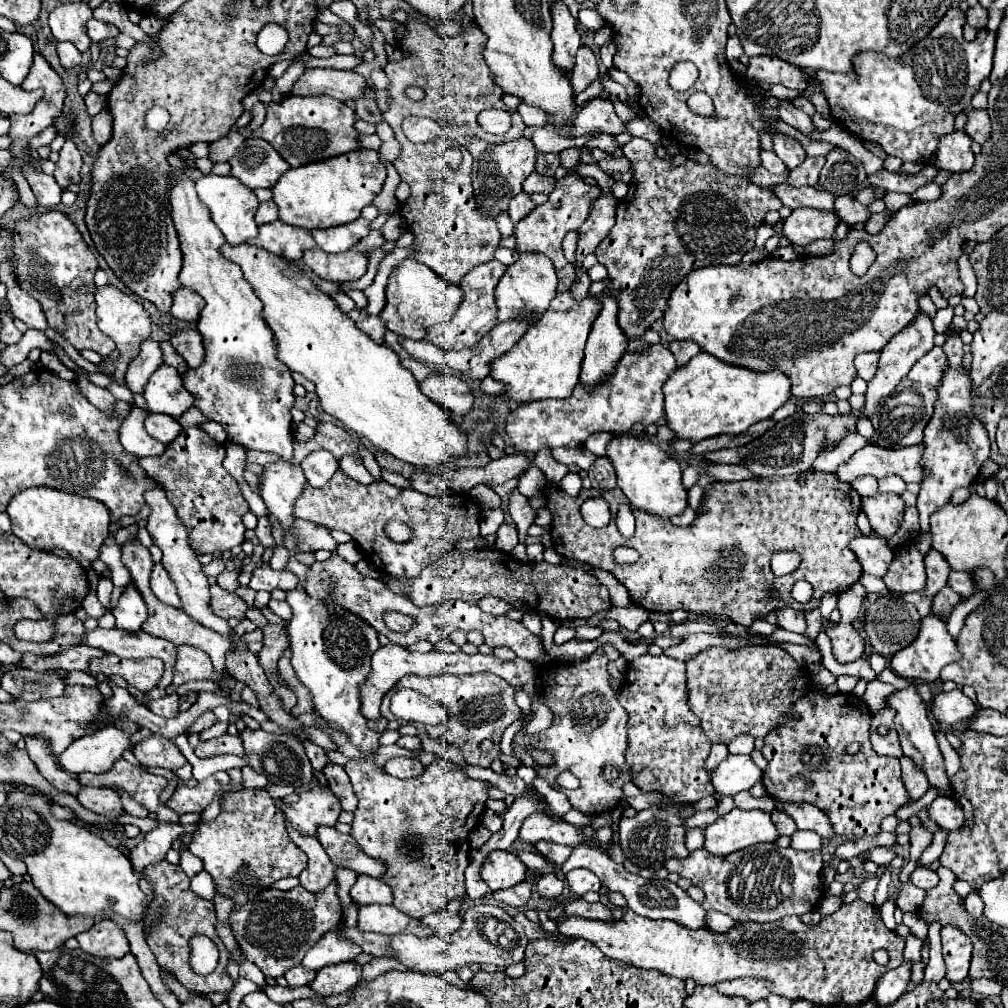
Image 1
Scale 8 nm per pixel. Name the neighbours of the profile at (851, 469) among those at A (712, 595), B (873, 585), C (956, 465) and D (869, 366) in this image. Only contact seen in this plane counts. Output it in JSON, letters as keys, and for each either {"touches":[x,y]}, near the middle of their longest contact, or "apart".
{"A":{"touches":[840,480]},"B":"apart","C":{"touches":[921,463]},"D":"apart"}

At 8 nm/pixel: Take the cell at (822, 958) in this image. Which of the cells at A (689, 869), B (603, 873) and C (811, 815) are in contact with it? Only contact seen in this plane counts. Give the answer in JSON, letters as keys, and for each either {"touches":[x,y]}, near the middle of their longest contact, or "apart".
{"A":{"touches":[769,921]},"B":{"touches":[666,919]},"C":"apart"}

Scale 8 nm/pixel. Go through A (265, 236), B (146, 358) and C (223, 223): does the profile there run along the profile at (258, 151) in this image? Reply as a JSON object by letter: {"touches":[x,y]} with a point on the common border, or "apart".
{"A":"apart","B":"apart","C":{"touches":[241,182]}}

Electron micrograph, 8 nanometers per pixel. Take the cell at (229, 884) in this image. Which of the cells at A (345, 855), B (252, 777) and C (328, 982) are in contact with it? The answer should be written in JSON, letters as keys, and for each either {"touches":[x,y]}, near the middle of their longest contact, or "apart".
{"A":"apart","B":{"touches":[253,788]},"C":"apart"}

